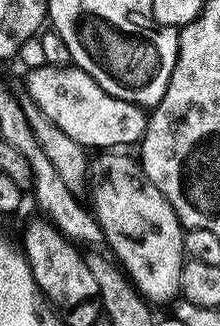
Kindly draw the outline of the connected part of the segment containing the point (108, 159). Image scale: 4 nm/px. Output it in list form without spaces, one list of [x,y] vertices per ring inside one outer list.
[[[113,150],[106,151],[91,164],[92,171],[94,168],[105,175],[94,186],[91,203],[100,235],[109,243],[125,276],[146,301],[172,301],[181,291],[179,274],[187,258],[182,222],[171,202],[167,202],[164,194],[145,177],[140,163],[134,157],[132,160],[129,156],[116,154]]]

